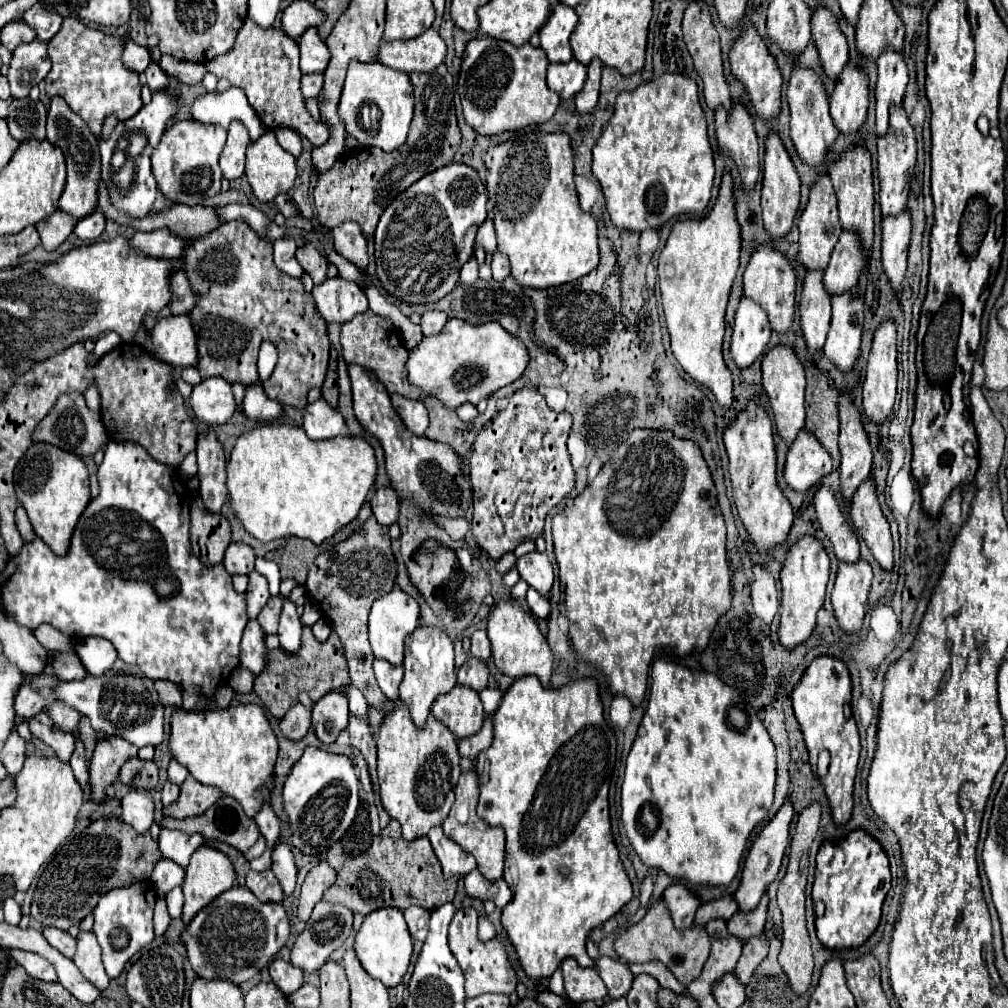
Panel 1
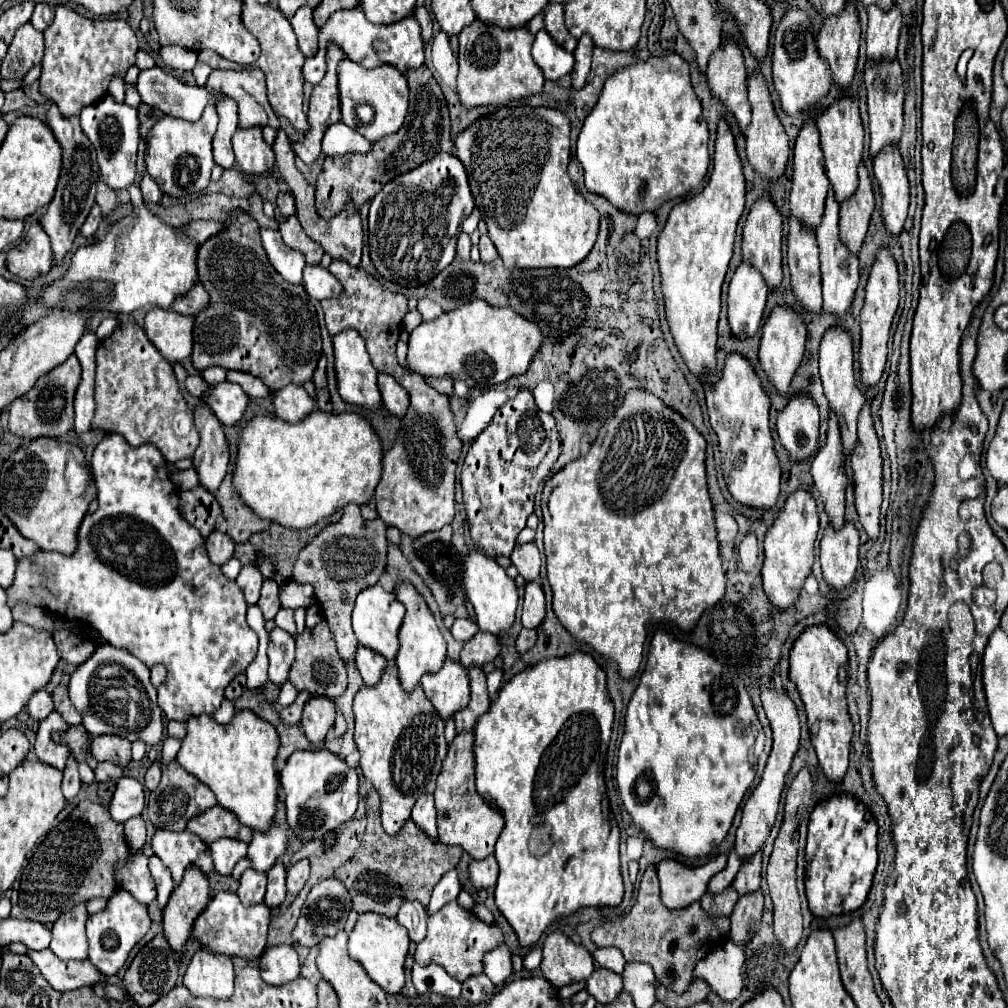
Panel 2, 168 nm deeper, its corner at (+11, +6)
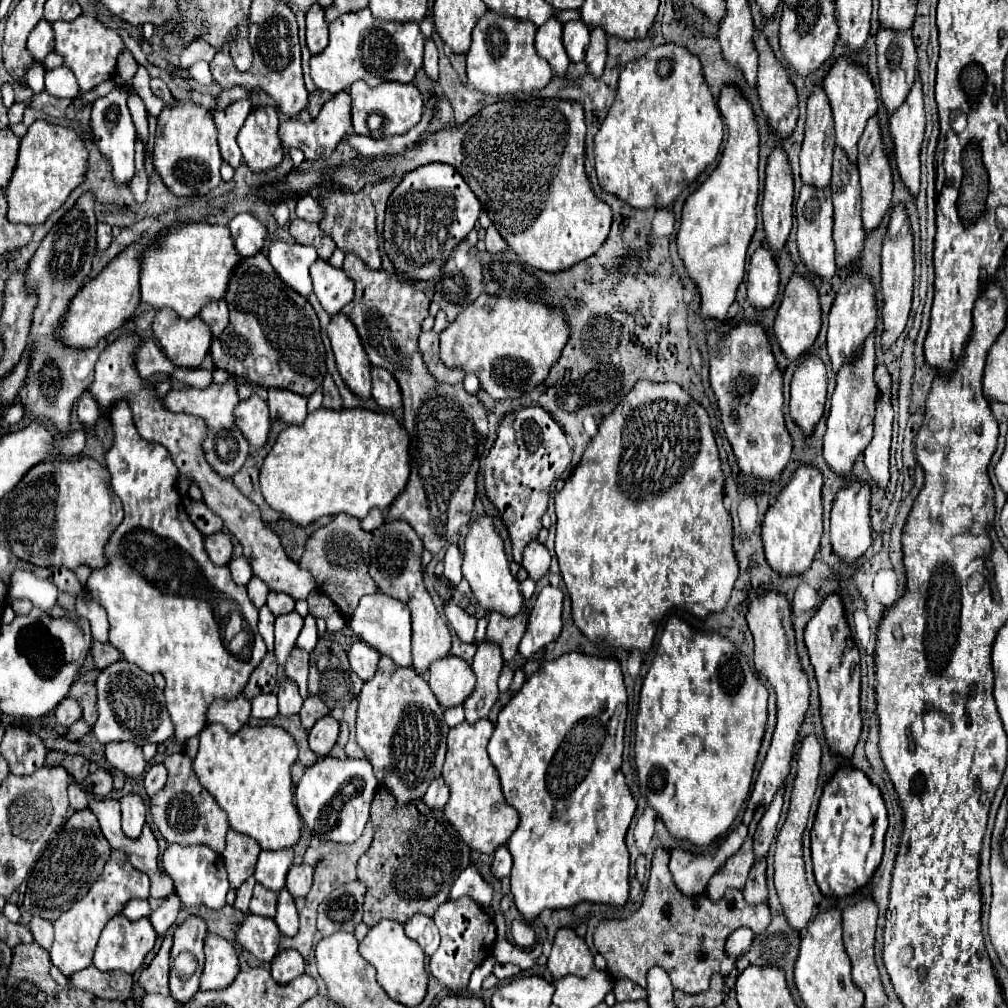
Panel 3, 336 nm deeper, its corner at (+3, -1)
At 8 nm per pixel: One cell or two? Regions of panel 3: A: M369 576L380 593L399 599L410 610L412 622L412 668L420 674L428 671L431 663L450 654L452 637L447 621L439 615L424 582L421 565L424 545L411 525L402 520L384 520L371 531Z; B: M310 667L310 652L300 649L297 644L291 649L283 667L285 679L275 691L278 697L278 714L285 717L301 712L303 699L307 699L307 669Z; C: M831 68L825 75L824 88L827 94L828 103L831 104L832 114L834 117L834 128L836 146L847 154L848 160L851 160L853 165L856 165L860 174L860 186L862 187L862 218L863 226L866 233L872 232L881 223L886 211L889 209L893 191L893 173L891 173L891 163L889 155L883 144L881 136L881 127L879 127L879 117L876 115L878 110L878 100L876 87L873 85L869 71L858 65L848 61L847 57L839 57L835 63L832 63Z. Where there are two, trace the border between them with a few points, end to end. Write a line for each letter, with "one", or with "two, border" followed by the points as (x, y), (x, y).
A: one
B: two, border (285, 678), (292, 681), (302, 699)
C: two, border (875, 115), (866, 122), (858, 138), (855, 164)

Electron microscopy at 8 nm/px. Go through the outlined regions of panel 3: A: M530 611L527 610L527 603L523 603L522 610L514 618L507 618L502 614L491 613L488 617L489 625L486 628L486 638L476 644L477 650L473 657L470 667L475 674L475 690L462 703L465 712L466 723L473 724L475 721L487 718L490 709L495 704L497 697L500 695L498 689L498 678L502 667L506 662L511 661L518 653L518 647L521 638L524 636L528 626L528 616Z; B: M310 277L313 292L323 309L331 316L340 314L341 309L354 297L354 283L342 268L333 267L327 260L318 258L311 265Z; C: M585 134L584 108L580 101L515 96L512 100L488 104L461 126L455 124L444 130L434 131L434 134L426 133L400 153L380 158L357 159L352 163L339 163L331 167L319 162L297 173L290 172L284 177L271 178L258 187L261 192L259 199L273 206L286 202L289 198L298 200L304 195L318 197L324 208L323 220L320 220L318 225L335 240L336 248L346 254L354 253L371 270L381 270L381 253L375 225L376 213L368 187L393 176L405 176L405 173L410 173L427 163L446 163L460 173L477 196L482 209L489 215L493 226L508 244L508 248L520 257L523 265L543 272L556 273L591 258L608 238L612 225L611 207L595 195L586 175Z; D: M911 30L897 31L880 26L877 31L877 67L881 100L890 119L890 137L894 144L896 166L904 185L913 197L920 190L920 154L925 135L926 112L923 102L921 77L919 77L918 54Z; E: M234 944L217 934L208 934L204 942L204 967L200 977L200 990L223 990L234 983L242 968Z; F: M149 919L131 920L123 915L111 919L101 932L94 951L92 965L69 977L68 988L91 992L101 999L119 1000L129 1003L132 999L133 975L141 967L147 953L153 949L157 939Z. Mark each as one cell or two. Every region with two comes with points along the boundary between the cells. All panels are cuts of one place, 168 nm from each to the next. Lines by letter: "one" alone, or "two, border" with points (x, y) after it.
A: two, border (485, 638), (493, 641), (499, 647), (499, 653), (505, 662)
B: one
C: two, border (367, 189), (343, 191), (340, 188), (325, 187), (317, 196)
D: two, border (917, 71), (906, 97), (889, 116)
E: one
F: two, border (92, 964), (103, 971), (120, 969), (131, 974)

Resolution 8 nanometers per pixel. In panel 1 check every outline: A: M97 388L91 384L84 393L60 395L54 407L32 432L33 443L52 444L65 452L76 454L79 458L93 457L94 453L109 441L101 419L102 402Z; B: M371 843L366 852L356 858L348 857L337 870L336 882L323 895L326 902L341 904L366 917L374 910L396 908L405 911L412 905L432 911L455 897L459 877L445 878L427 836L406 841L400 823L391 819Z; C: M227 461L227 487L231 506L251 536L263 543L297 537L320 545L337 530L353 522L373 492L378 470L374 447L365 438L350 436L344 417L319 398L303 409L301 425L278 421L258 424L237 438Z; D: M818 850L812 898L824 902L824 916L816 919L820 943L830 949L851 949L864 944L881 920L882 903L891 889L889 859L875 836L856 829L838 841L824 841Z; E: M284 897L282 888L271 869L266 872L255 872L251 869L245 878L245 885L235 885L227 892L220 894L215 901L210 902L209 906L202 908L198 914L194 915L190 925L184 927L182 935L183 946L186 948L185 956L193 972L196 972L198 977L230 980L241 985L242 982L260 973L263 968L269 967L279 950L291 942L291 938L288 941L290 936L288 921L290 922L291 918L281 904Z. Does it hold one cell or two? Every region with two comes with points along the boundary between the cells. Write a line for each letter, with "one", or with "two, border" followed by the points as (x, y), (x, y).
A: two, border (83, 393), (85, 403), (91, 409), (99, 412)
B: one
C: two, border (301, 425), (300, 427), (311, 439), (325, 439), (347, 434)
D: one
E: two, border (245, 885), (260, 901), (280, 903)

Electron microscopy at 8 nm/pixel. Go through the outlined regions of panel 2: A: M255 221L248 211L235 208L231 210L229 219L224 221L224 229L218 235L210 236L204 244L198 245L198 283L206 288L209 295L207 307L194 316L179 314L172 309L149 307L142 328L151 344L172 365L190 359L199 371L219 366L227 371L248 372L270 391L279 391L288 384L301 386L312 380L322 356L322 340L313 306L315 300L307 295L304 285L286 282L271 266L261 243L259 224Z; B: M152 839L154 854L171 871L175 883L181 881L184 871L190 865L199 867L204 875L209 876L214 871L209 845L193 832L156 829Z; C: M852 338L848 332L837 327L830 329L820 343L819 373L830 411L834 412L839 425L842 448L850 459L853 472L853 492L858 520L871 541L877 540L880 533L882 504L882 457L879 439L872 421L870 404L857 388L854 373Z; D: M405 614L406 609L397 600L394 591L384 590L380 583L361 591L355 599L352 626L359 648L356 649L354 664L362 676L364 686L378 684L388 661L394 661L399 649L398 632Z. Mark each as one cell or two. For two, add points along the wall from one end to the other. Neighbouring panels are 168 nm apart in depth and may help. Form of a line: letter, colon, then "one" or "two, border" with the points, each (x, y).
A: two, border (194, 316), (191, 337), (190, 358)
B: one
C: two, border (867, 402), (858, 413), (856, 444), (849, 456)
D: two, border (359, 646), (362, 645), (374, 649), (387, 661)

